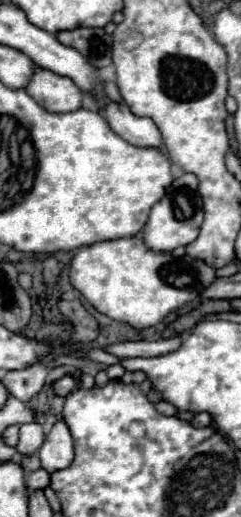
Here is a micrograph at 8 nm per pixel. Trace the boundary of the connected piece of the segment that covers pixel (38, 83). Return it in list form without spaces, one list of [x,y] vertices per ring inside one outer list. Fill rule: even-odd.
[[[35,67],[25,91],[37,99],[43,109],[53,113],[67,113],[83,107],[83,93],[75,87],[75,81],[63,79],[63,75],[55,75],[53,71],[43,71],[43,67]]]

